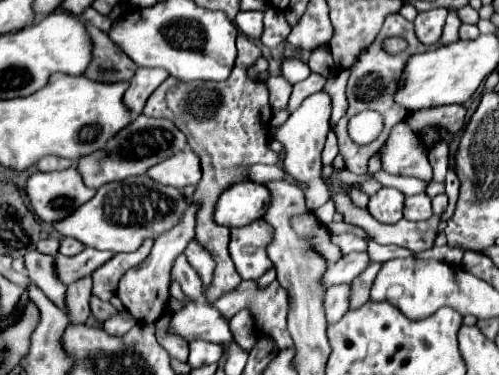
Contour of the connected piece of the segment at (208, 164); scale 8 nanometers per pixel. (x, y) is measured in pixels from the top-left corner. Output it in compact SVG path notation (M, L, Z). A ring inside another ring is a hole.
M247 37L237 39L237 61L231 71L231 75L225 81L213 83L213 81L195 81L195 83L183 83L175 77L167 77L149 97L145 105L147 117L165 117L175 123L175 127L185 133L189 149L201 159L201 171L203 177L197 183L193 199L201 205L201 213L197 215L197 229L195 239L211 253L215 265L213 281L205 289L205 299L209 305L213 305L215 299L219 299L225 293L235 291L241 285L241 277L229 257L227 243L229 243L229 229L221 227L213 221L213 201L221 195L221 189L227 189L231 183L239 183L243 179L241 167L253 165L253 163L267 163L275 165L279 161L279 155L267 149L269 141L269 123L271 121L271 105L267 101L267 87L261 81L247 79L247 67L255 63L261 57L261 49L255 45L255 41Z

